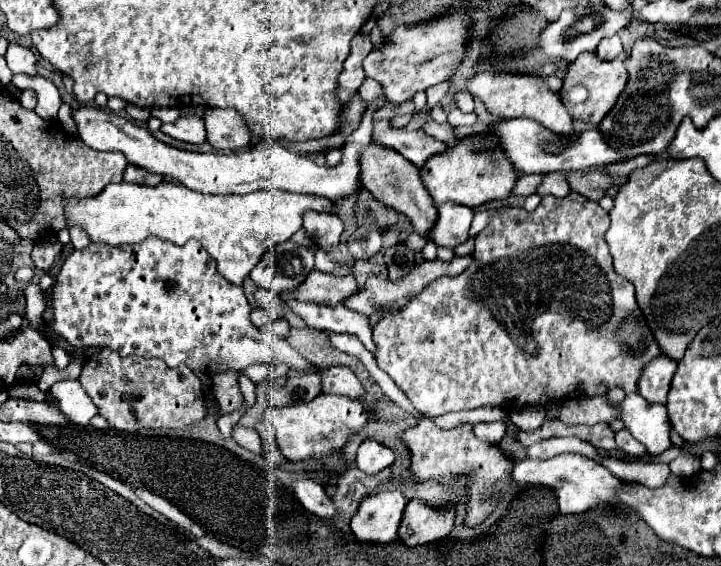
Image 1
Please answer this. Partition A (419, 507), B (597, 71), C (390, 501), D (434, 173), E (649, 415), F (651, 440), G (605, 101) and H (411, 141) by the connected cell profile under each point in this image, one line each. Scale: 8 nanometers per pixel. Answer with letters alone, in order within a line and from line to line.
A
B G
C
D
E F
H

